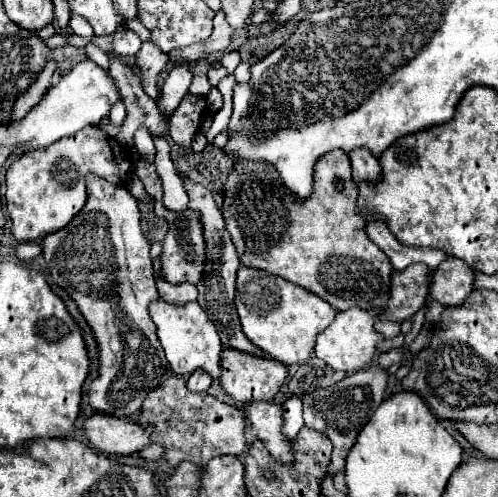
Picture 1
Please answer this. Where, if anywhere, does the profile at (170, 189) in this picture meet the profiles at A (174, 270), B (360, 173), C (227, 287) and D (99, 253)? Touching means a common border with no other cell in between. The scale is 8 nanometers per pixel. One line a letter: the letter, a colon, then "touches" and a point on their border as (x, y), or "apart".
A: touches (174, 211)
B: apart
C: touches (185, 191)
D: apart

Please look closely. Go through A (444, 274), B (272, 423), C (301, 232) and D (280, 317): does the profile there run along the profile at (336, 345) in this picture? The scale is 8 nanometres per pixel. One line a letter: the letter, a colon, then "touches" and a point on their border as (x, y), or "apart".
A: apart
B: apart
C: touches (352, 307)
D: touches (321, 331)

